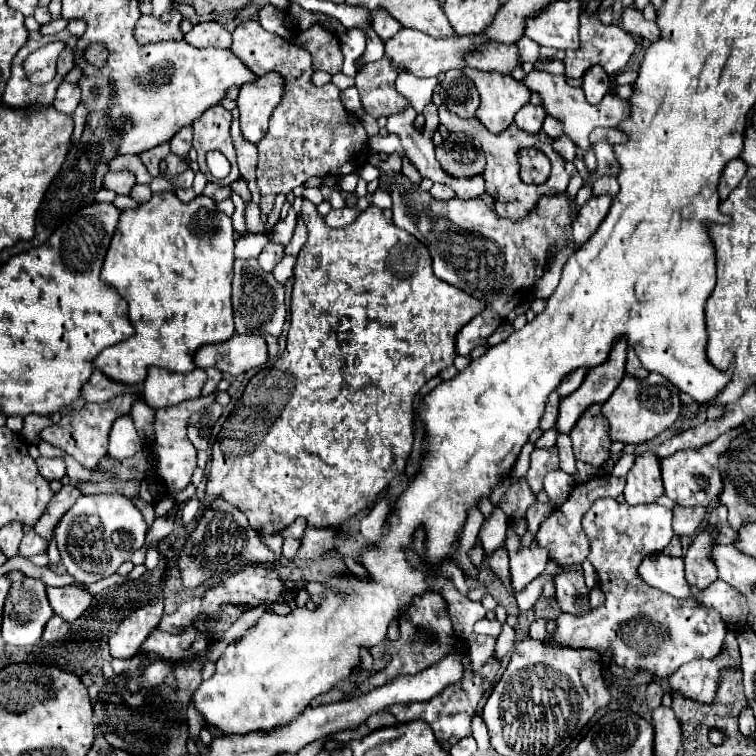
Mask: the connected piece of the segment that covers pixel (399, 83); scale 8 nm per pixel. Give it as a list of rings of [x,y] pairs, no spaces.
[[[398,71],[396,77],[396,91],[404,95],[404,99],[410,103],[410,107],[416,113],[422,113],[422,109],[432,101],[432,93],[436,87],[438,79],[422,79],[416,75],[410,75],[410,71]]]

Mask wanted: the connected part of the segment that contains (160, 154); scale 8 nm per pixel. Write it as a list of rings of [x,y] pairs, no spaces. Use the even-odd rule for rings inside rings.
[[[162,143],[162,145],[158,145],[158,147],[150,149],[150,151],[140,153],[140,159],[142,159],[142,163],[146,165],[146,169],[150,171],[152,177],[160,175],[160,161],[162,161],[168,153],[170,153],[170,145],[168,145],[168,143]]]

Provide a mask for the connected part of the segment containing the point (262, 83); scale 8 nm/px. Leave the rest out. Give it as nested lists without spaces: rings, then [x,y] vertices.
[[[266,73],[254,83],[240,89],[238,111],[242,133],[250,143],[258,143],[268,129],[268,119],[282,97],[282,77],[278,73]]]

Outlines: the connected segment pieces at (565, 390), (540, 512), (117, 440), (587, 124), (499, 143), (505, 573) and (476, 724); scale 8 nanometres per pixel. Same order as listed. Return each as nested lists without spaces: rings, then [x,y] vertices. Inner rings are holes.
[[[582,367],[582,369],[578,369],[578,371],[572,371],[570,375],[566,375],[566,379],[558,385],[558,393],[562,395],[562,397],[568,397],[570,393],[574,393],[580,385],[582,385],[582,381],[584,381],[584,375],[586,375],[586,369]]]
[[[536,501],[530,509],[526,511],[526,525],[528,525],[528,533],[534,537],[536,533],[538,533],[538,529],[540,529],[540,525],[542,525],[542,521],[548,517],[553,511],[550,503],[540,503]]]
[[[122,415],[114,421],[110,431],[110,447],[108,453],[114,459],[126,459],[132,457],[136,451],[142,449],[142,439],[134,427],[134,421],[130,415]]]
[[[532,71],[526,75],[524,79],[526,87],[536,91],[542,97],[542,107],[546,111],[546,115],[558,119],[562,123],[562,131],[564,135],[576,145],[580,147],[584,153],[590,149],[590,141],[588,135],[592,133],[592,129],[596,127],[616,127],[618,123],[622,123],[622,119],[630,117],[630,105],[628,101],[616,97],[616,95],[606,95],[598,105],[590,105],[584,99],[584,93],[580,87],[572,87],[566,83],[564,75],[550,75],[544,71]]]
[[[442,105],[440,107],[440,123],[450,131],[450,133],[456,133],[456,131],[466,131],[466,133],[472,133],[478,141],[482,141],[482,149],[486,153],[486,169],[484,169],[484,181],[486,181],[486,193],[492,195],[494,199],[494,205],[496,205],[496,213],[504,219],[524,219],[536,205],[538,205],[538,199],[542,195],[562,195],[568,187],[568,173],[564,169],[564,157],[552,147],[552,139],[546,135],[546,133],[526,133],[522,129],[518,129],[516,123],[512,123],[508,129],[504,129],[502,133],[494,135],[490,131],[486,131],[480,121],[476,119],[458,119],[454,117],[452,113],[446,111],[446,107]],[[522,149],[538,149],[542,153],[548,155],[550,163],[552,163],[552,171],[550,171],[550,177],[546,183],[542,185],[526,185],[522,179],[520,179],[520,163],[518,163],[518,153]]]
[[[500,547],[498,551],[486,555],[486,565],[496,573],[496,577],[512,593],[512,587],[510,587],[510,571],[508,571],[508,551],[506,551],[506,547]]]
[[[478,715],[472,719],[472,737],[474,737],[476,743],[478,743],[478,749],[486,751],[486,749],[490,747],[490,741],[488,741],[488,729],[486,729],[484,721],[482,721]]]

